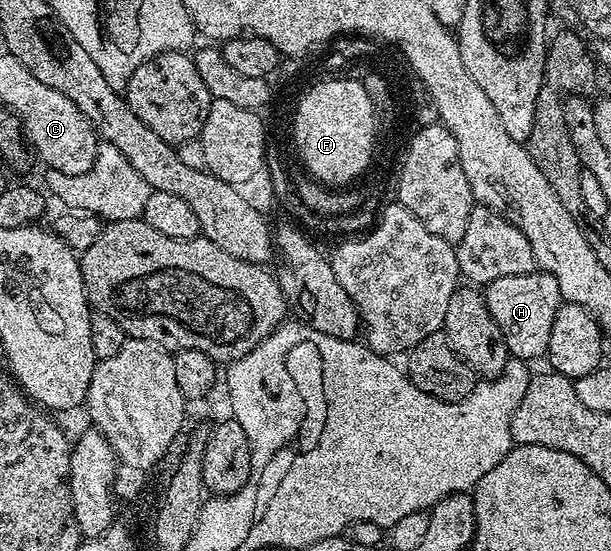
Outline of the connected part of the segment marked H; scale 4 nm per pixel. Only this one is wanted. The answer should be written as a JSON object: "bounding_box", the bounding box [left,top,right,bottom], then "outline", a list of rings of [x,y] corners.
{"bounding_box":[482,270,564,362],"outline":[[[542,270],[529,274],[509,274],[509,278],[497,278],[486,284],[482,293],[489,306],[489,314],[493,314],[493,322],[497,322],[505,334],[508,353],[524,362],[542,361],[547,354],[553,318],[557,318],[559,305],[564,303],[557,278]]]}

